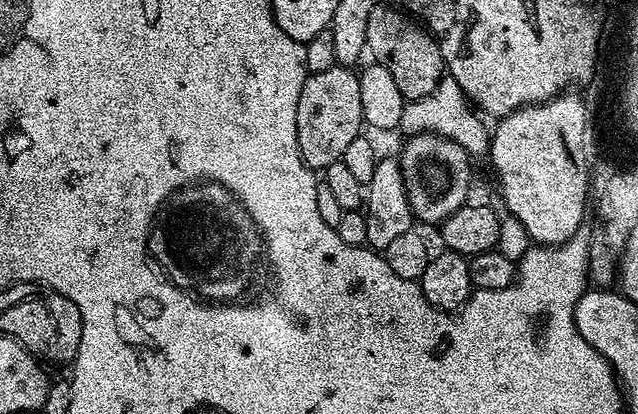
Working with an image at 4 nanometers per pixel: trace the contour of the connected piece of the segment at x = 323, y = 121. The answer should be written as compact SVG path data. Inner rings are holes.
M336 65L308 74L297 101L297 141L301 157L312 169L326 169L340 162L345 148L364 130L361 85L350 66Z

